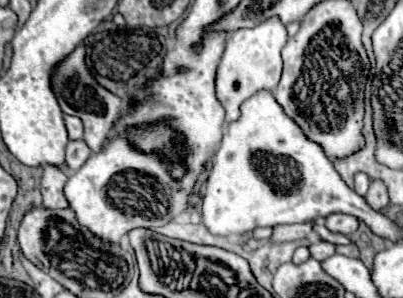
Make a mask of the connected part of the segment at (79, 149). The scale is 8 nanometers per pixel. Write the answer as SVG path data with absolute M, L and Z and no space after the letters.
M73 140L67 144L67 154L65 154L65 162L67 162L67 168L69 172L75 172L79 170L91 156L91 150L89 146L85 144L85 140Z

